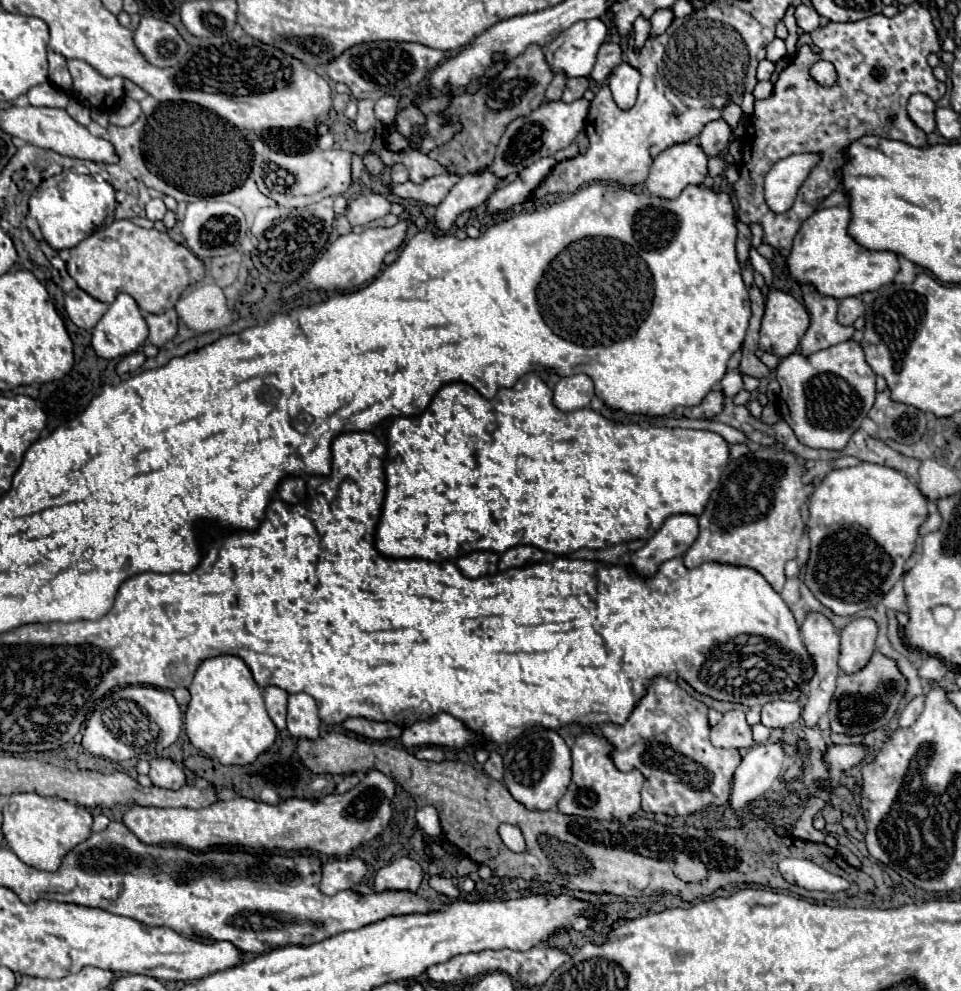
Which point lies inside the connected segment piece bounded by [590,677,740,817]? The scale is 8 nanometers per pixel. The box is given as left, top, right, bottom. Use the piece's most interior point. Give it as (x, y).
(682, 772)

